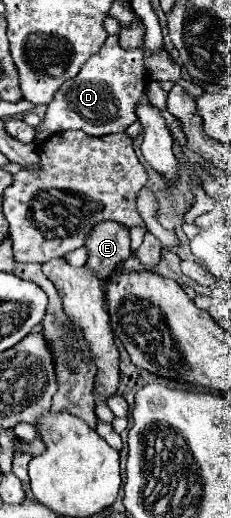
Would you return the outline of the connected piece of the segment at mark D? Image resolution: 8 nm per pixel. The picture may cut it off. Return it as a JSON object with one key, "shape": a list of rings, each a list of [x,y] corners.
{"shape":[[[111,35],[107,37],[99,53],[89,57],[83,63],[81,71],[73,79],[65,81],[65,85],[61,85],[61,89],[49,103],[45,121],[39,125],[37,131],[47,129],[51,133],[61,133],[67,129],[81,129],[91,137],[123,133],[131,123],[137,121],[135,105],[141,99],[147,81],[149,79],[145,79],[143,53],[139,49],[123,49],[117,35]]]}

